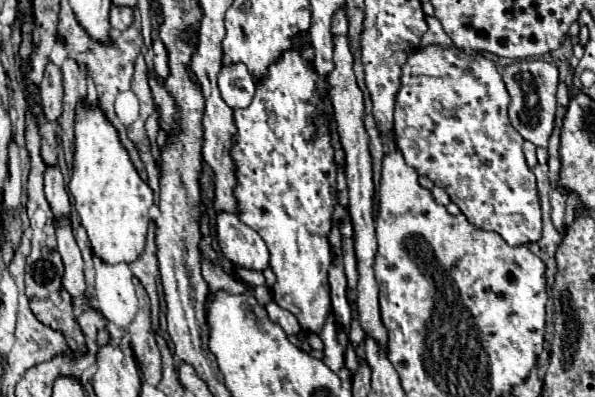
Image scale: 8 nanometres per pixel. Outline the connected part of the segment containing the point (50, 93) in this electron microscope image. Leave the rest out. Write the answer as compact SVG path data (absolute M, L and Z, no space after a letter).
M48 63L46 71L44 71L44 79L40 83L40 97L44 103L44 113L48 115L48 119L52 119L54 123L60 119L62 113L62 71L58 65Z

